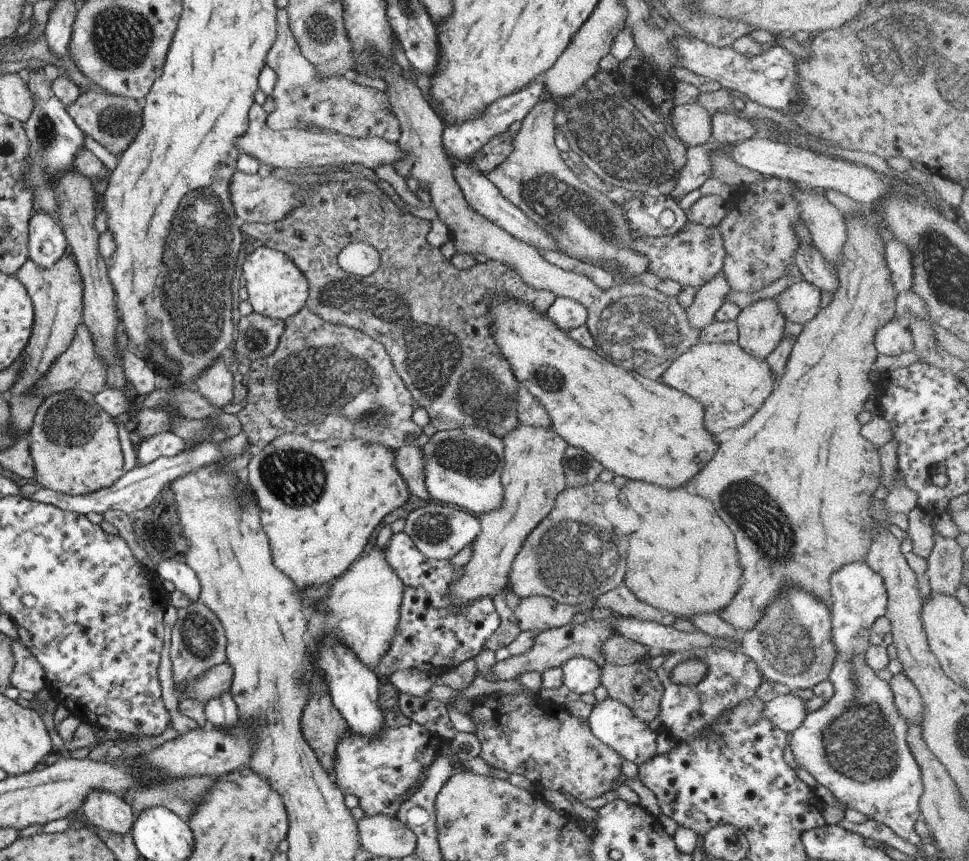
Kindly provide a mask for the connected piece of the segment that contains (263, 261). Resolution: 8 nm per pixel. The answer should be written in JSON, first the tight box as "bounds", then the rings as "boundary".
{"bounds":[241,243,308,320],"boundary":[[[256,243],[253,252],[244,256],[241,274],[246,282],[247,301],[253,312],[285,320],[304,307],[308,297],[308,282],[287,254]]]}

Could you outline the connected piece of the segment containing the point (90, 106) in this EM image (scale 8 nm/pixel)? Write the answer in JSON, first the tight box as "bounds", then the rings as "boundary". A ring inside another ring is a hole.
{"bounds":[64,90,141,156],"boundary":[[[96,90],[82,91],[77,100],[64,109],[84,136],[89,136],[115,156],[120,155],[131,144],[137,130],[141,128],[140,102],[127,97]]]}

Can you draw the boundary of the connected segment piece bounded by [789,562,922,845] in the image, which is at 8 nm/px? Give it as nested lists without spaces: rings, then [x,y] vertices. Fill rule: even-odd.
[[[852,562],[831,574],[829,594],[831,642],[837,652],[828,676],[833,686],[833,696],[818,710],[807,713],[803,722],[793,730],[789,750],[794,762],[805,772],[809,772],[817,785],[825,786],[839,804],[843,804],[846,809],[861,812],[867,819],[887,826],[906,842],[918,845],[922,840],[915,833],[913,824],[920,818],[918,802],[922,784],[920,770],[905,742],[907,725],[895,708],[888,682],[877,678],[876,672],[863,662],[867,646],[876,640],[870,631],[871,625],[876,618],[884,616],[886,609],[887,594],[883,580],[865,563]]]

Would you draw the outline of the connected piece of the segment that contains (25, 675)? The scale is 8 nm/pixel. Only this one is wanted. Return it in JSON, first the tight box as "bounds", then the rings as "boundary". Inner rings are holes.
{"bounds":[10,641,44,693],"boundary":[[[11,641],[11,654],[14,658],[10,674],[10,686],[18,691],[37,693],[44,688],[43,668],[35,657],[19,641]]]}

